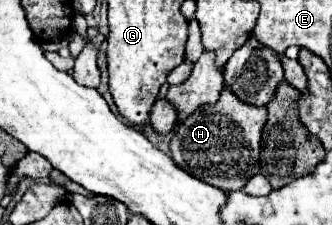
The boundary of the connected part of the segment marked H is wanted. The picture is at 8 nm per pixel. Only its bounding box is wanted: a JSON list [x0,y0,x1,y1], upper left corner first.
[169,86,265,190]

